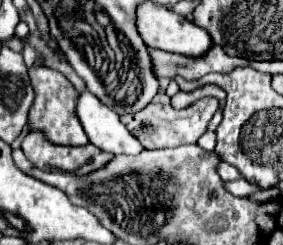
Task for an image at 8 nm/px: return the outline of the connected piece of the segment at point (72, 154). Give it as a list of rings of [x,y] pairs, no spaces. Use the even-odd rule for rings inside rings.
[[[32,130],[22,140],[22,150],[26,158],[42,170],[62,170],[62,172],[94,172],[108,164],[112,154],[100,152],[100,148],[86,146],[58,146],[52,144],[42,132]]]

